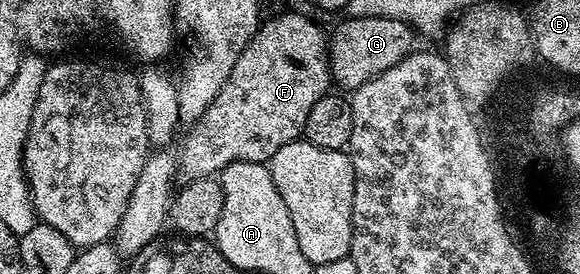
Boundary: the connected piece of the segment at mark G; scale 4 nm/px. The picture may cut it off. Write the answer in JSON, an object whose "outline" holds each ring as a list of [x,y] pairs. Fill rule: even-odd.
{"outline":[[[346,17],[328,37],[331,82],[342,91],[353,91],[399,63],[413,50],[413,28],[399,19]]]}

